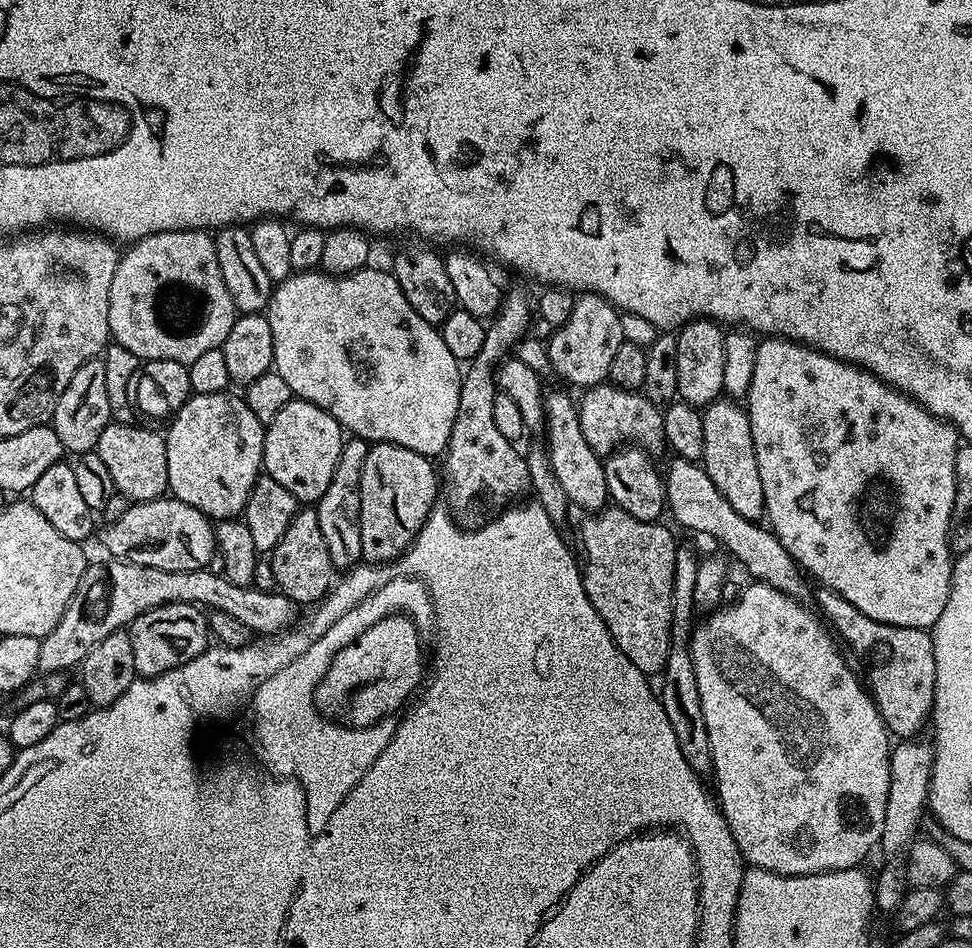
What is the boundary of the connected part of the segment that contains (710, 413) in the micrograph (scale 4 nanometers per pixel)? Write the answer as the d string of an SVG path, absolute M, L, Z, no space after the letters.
M721 398L702 412L702 431L706 434L702 467L710 474L710 482L718 486L722 498L742 514L742 518L759 521L764 516L762 477L758 474L758 458L754 458L754 438L750 434L750 418L737 401Z

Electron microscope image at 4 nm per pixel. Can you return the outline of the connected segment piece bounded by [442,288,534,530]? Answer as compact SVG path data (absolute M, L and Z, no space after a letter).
M512 288L508 292L507 289L500 302L500 311L485 327L486 342L482 342L482 350L478 350L460 378L458 414L442 456L442 500L452 519L468 530L479 528L493 516L499 516L530 488L528 467L521 449L516 449L517 445L507 440L494 422L494 398L498 391L497 369L509 359L517 343L529 335L528 323L532 316L534 320L533 309L532 312L528 309L527 290Z

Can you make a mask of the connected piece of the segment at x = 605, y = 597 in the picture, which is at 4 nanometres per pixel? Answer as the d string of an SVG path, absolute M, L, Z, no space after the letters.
M605 506L599 512L583 517L580 524L580 544L584 547L582 575L584 589L606 630L614 638L618 650L645 674L663 673L671 642L672 588L675 585L675 552L678 539L664 522L638 522L626 510Z

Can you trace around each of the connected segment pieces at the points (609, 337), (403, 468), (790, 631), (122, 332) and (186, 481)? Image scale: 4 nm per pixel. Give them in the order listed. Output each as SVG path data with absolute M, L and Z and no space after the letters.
M585 292L583 294L577 295L574 299L574 310L570 310L570 318L566 318L566 322L558 329L555 329L551 333L552 337L547 337L546 343L548 345L548 357L550 362L553 363L553 370L557 377L562 378L568 384L573 384L574 387L580 388L579 390L587 390L598 386L599 384L605 383L608 380L608 375L610 374L610 362L614 362L614 354L618 350L618 346L622 346L626 343L624 335L622 334L622 322L620 321L621 313L616 309L614 305L610 303L606 298L602 298L598 294L593 292Z
M373 443L369 447L366 454L365 466L362 467L361 478L361 522L359 536L362 538L362 557L365 561L371 562L373 565L379 566L387 564L391 561L403 556L406 549L416 541L416 536L422 530L422 526L428 521L428 515L432 513L434 505L438 500L438 472L432 469L433 461L429 457L418 454L414 450L406 450L406 446L398 446L397 444L377 444Z
M752 582L749 585L733 604L725 603L715 612L705 615L692 632L694 675L698 682L698 695L701 698L706 732L709 734L711 775L716 776L715 799L730 826L730 834L734 834L734 842L738 842L738 850L753 868L770 870L783 876L805 876L819 872L837 872L863 865L865 863L863 860L871 854L872 848L874 852L879 845L882 838L882 822L886 822L886 798L890 790L892 757L890 743L888 744L889 730L884 725L884 719L880 717L880 711L876 708L871 693L862 683L861 677L859 680L852 673L851 666L836 649L837 641L833 633L822 623L821 617L815 611L807 612L801 601L782 594L782 590L774 586L759 582Z
M199 228L170 230L150 234L135 241L129 248L132 249L121 255L118 270L114 270L114 282L110 282L108 330L111 339L126 346L126 350L130 350L130 354L137 356L141 362L171 358L187 365L204 351L224 345L226 334L230 334L230 326L234 326L238 313L218 266L215 239Z
M231 391L219 392L218 394L193 394L189 396L188 401L182 407L175 409L172 425L169 426L168 432L164 436L166 442L166 470L168 471L168 492L173 497L180 499L184 503L188 503L194 509L201 511L212 522L221 520L231 520L239 517L243 513L244 507L247 506L247 500L250 498L251 490L255 482L262 475L264 466L264 434L266 424L255 417L250 410L250 406L246 406L246 402L241 395L232 396Z

